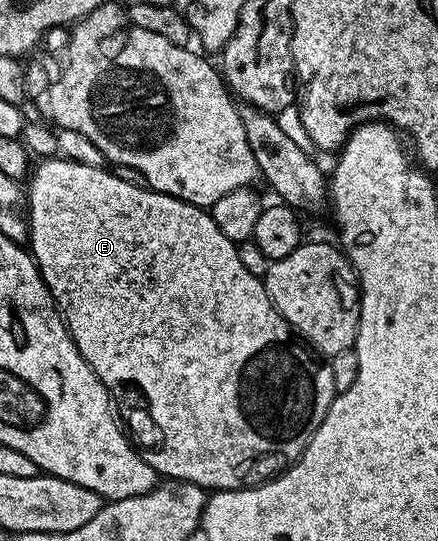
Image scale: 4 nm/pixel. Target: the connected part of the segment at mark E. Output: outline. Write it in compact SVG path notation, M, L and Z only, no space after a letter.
M63 156L44 157L35 163L25 186L29 253L63 316L63 323L71 333L75 347L105 384L105 388L112 392L118 392L122 386L136 386L139 389L147 405L147 414L159 429L159 439L148 450L142 451L143 459L155 469L156 475L176 482L192 482L208 492L246 490L249 486L258 486L260 482L274 478L298 460L321 420L325 420L325 412L329 412L337 393L330 361L324 360L296 337L291 325L269 300L262 281L253 276L245 264L241 264L238 245L217 228L210 213L204 207L177 200L147 186L135 187L121 180L111 168L106 170L103 166L74 162Z

